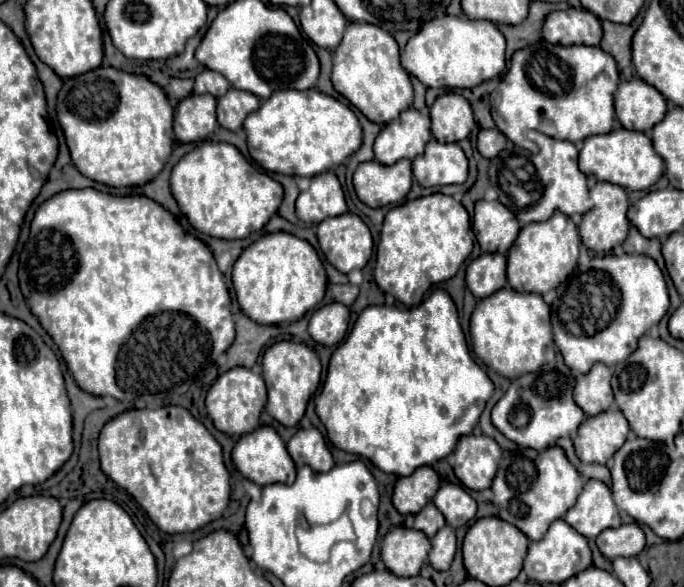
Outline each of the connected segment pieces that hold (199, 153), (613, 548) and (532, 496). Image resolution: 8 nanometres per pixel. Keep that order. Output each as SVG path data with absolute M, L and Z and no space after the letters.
M203 142L185 154L173 166L171 192L197 230L223 240L247 238L251 232L259 232L283 200L283 186L251 164L237 146L225 142Z
M635 522L621 524L619 528L603 530L597 536L597 546L609 560L617 556L637 556L645 548L645 534Z
M559 446L545 450L517 448L503 452L503 460L493 480L493 504L499 510L499 518L517 526L529 540L541 540L553 520L563 518L575 504L575 498L583 490L585 482L577 468L569 462L567 454Z

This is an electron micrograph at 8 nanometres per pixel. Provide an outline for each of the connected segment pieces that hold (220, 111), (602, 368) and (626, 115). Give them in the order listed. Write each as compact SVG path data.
M229 88L225 96L219 98L217 104L217 122L227 130L239 130L247 114L259 108L259 98L251 92Z
M603 362L595 364L591 372L577 378L573 398L579 408L589 416L609 410L615 402L611 390L611 370Z
M641 78L623 80L615 92L617 120L627 130L647 132L667 112L665 96Z

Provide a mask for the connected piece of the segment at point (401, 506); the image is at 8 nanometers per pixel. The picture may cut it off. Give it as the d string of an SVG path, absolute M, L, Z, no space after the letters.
M431 466L417 468L411 476L399 478L393 490L393 506L399 514L415 514L439 490L439 476Z

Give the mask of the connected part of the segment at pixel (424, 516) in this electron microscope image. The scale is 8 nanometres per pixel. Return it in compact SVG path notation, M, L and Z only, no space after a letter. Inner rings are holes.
M429 502L419 514L415 514L415 526L413 528L425 532L431 538L431 536L435 536L435 532L439 528L443 528L443 524L445 524L443 514L435 508L433 502Z

